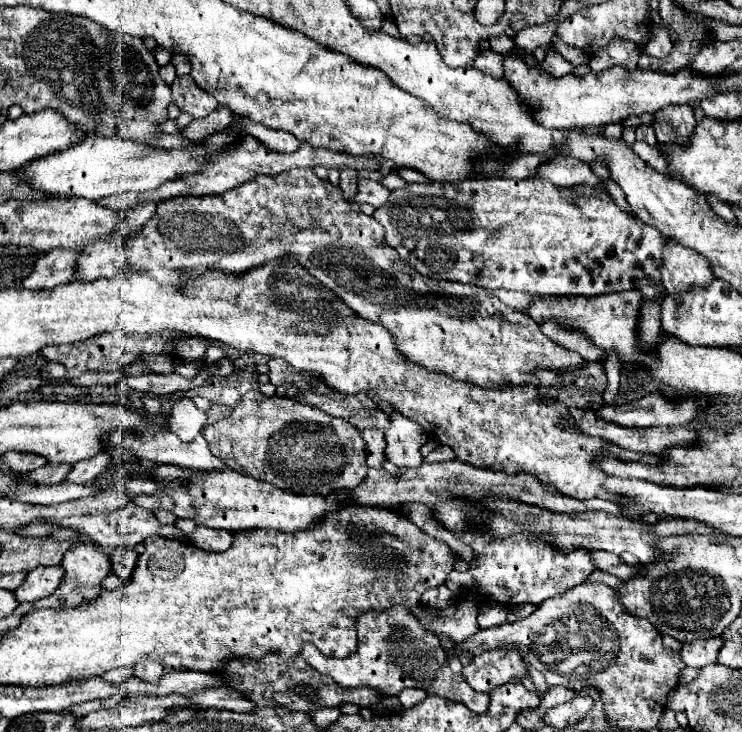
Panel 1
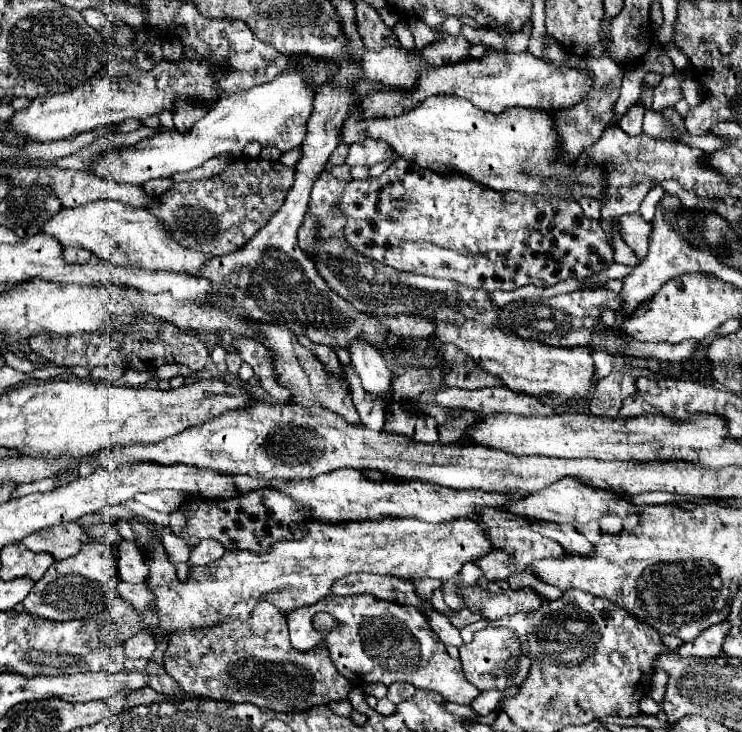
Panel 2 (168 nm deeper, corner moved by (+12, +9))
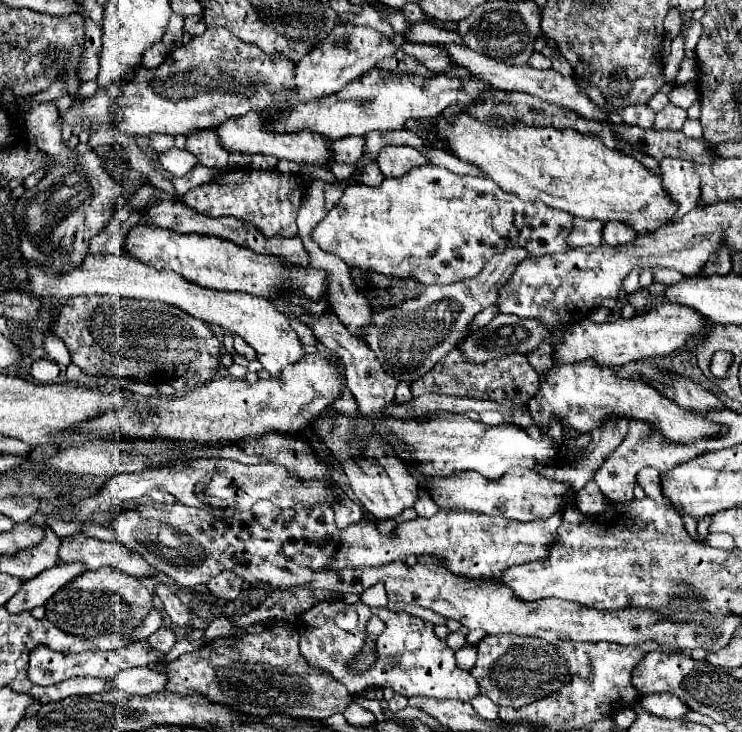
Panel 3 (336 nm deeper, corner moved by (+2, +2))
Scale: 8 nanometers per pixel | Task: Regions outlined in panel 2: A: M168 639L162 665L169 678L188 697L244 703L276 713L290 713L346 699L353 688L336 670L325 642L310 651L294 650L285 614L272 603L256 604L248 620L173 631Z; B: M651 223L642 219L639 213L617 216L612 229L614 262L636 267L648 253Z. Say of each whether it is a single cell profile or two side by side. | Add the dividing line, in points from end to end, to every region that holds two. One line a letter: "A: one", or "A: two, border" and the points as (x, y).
A: one
B: two, border (615, 224), (616, 233), (640, 260)

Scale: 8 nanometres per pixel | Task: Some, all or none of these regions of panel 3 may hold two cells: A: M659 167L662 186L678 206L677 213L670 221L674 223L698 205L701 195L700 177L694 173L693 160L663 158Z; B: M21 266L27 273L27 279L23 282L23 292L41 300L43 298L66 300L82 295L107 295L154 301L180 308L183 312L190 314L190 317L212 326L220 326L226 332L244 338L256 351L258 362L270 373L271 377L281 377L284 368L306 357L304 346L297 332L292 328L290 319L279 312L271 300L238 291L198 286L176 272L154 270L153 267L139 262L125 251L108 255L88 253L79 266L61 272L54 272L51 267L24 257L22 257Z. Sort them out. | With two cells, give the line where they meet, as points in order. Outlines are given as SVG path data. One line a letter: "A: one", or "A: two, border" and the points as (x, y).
A: one
B: one

